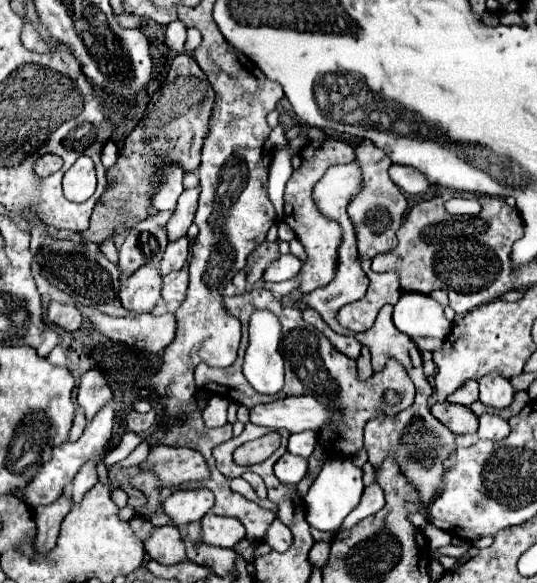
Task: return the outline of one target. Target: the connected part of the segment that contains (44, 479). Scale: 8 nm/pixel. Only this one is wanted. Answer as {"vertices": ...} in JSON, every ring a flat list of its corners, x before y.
{"vertices":[[105,405,105,409,101,409,101,413,97,413,97,417,91,421,91,425,85,429,85,433,81,435,79,441,75,443,63,443,57,449,53,449,53,459,49,463,45,463,37,477,27,485,27,489,23,489,25,499,29,505,49,505,55,499,59,499,59,495,63,493,63,489,73,481,73,477,77,475,77,471,93,457,99,457,105,453,105,447,111,441,111,429,113,429,113,419,115,419,115,409,113,405]]}

